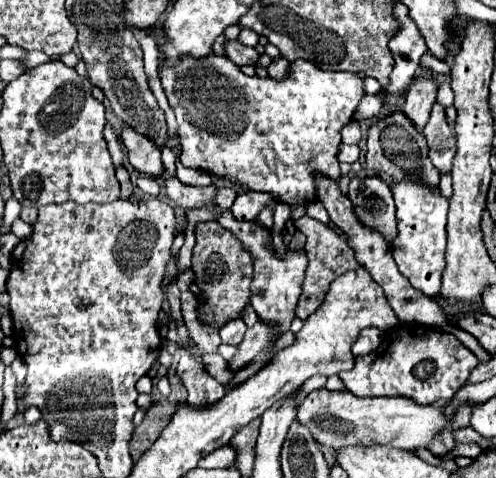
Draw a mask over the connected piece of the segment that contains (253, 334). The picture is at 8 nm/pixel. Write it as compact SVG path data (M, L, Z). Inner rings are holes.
M256 322L252 328L246 330L244 340L238 346L238 352L226 362L226 368L230 372L244 368L244 364L248 364L256 352L260 352L264 346L268 344L268 328L260 326L260 322Z

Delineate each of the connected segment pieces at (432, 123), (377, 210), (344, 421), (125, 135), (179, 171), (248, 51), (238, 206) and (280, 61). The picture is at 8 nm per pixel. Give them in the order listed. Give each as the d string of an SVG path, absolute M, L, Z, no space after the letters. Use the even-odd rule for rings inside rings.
M434 102L434 104L436 106L432 108L430 120L422 130L422 134L428 142L428 158L432 160L434 168L440 174L446 174L446 172L452 172L452 160L456 154L456 136L448 126L444 106L440 102Z
M356 176L350 182L348 198L364 226L378 230L386 242L396 236L396 210L386 182L380 182L380 178Z
M326 388L310 392L298 406L298 422L304 424L312 438L330 448L344 446L370 446L370 444L392 444L394 448L414 450L426 448L426 444L442 428L462 428L470 424L472 406L462 406L454 418L448 422L442 414L442 406L420 406L410 398L356 398L350 392L330 392Z
M124 126L120 144L128 150L130 164L138 172L148 176L158 176L164 170L160 160L160 150L152 146L152 142L148 142L148 138L144 138L142 134L136 134L134 130L128 130L128 126Z
M176 158L176 178L182 184L190 184L190 186L210 186L210 182L212 182L208 174L200 174L194 168L182 166L179 158Z
M226 40L224 42L224 54L236 64L236 66L254 66L258 60L258 52L254 48L248 48L240 44L238 40Z
M248 192L236 198L234 206L232 206L232 216L236 220L242 222L250 222L256 218L256 214L260 214L260 210L264 206L276 206L276 200L272 200L272 196L268 194L260 194L260 192Z
M276 58L270 66L268 66L268 74L274 80L284 80L290 74L290 62L286 58Z

